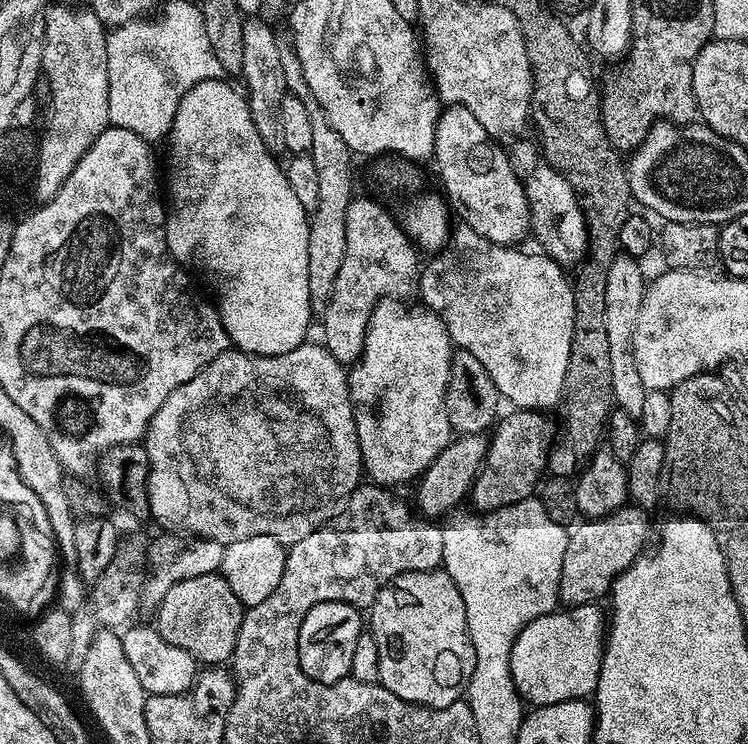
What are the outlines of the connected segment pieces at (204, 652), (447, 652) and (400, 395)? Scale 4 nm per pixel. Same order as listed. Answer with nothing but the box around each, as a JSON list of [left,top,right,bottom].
[[154,572,245,666],[370,570,476,708],[348,298,454,486]]

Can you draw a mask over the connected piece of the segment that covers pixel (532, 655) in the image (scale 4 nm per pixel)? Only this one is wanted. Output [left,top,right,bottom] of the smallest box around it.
[510,603,607,708]

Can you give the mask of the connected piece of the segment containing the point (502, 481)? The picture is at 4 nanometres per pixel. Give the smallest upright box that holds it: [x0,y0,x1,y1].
[470,410,552,513]

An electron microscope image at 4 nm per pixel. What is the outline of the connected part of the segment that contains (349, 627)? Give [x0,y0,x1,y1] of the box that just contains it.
[298,601,366,684]

